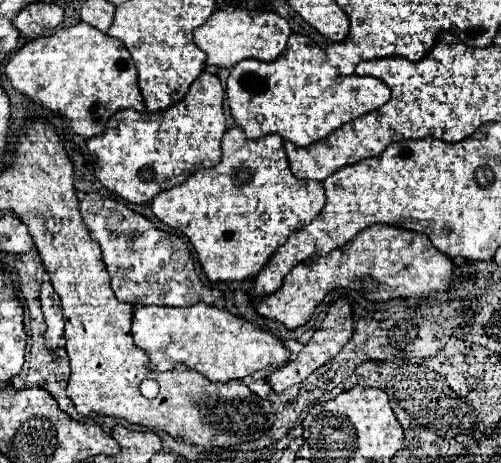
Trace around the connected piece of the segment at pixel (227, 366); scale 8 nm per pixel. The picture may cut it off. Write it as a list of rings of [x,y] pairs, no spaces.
[[[198,302],[194,306],[138,306],[134,310],[132,318],[132,334],[134,342],[148,354],[152,366],[160,372],[174,370],[176,364],[184,364],[190,370],[200,372],[210,382],[230,382],[230,380],[242,380],[244,376],[250,376],[266,366],[282,366],[288,362],[290,352],[282,346],[282,342],[268,330],[256,328],[244,318],[238,318],[230,314],[224,308],[216,308],[204,302]]]

